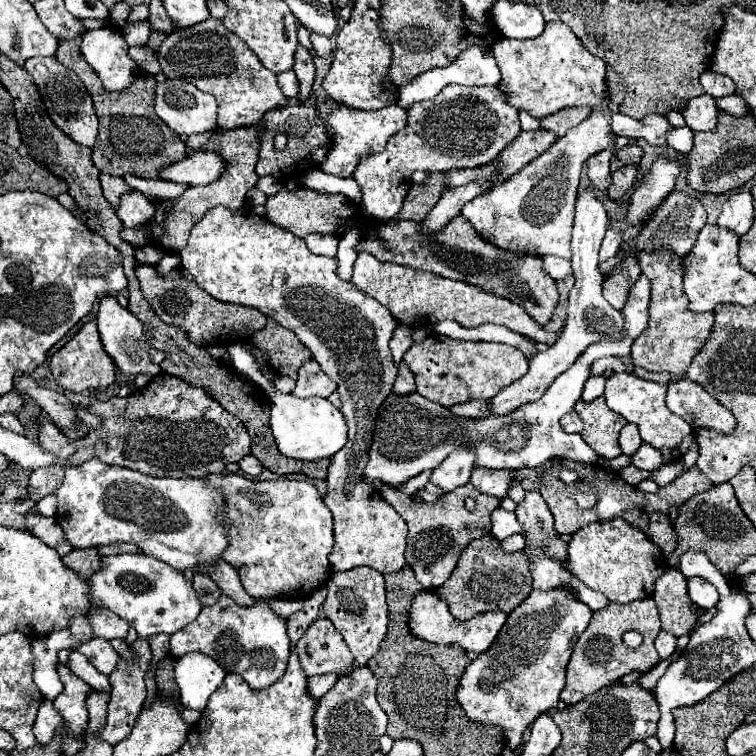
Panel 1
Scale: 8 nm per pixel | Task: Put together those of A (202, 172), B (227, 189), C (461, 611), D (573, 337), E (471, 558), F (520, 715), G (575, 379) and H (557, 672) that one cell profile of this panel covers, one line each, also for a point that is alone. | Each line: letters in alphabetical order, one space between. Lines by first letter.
A
B
C E
D
F H
G

